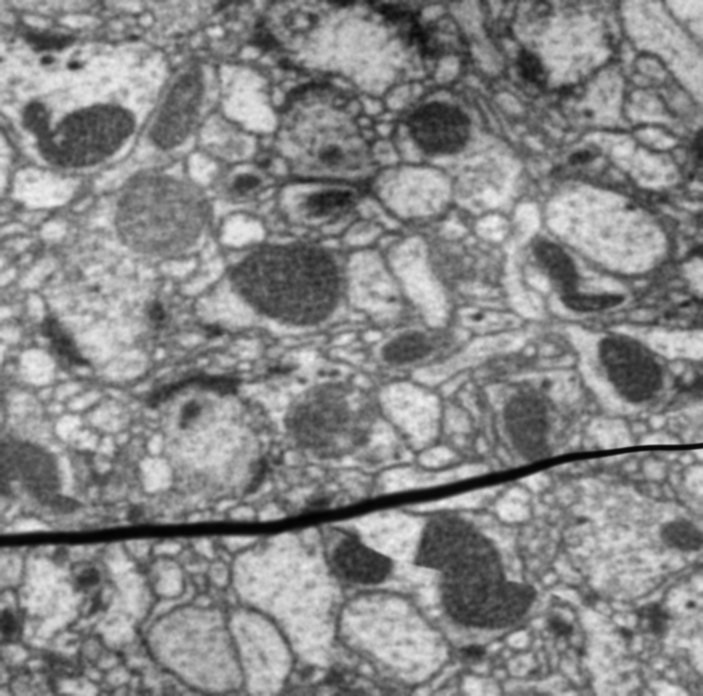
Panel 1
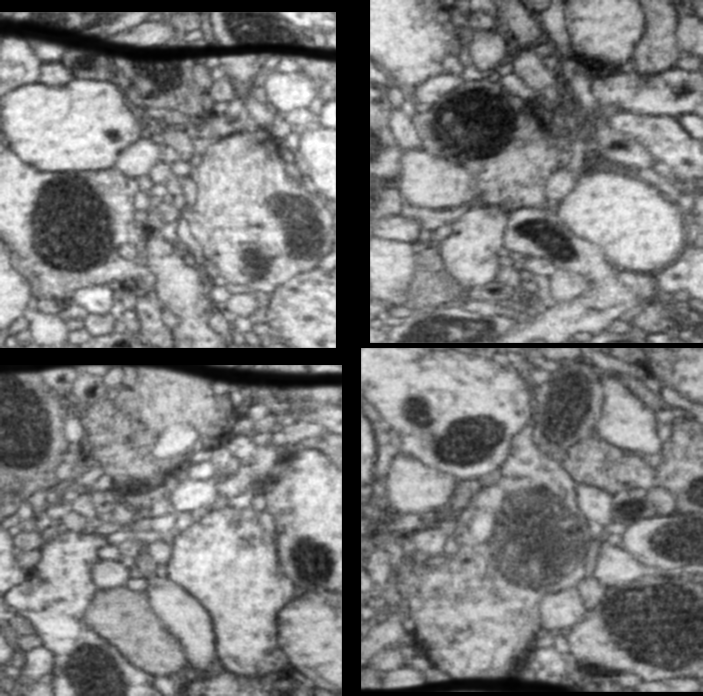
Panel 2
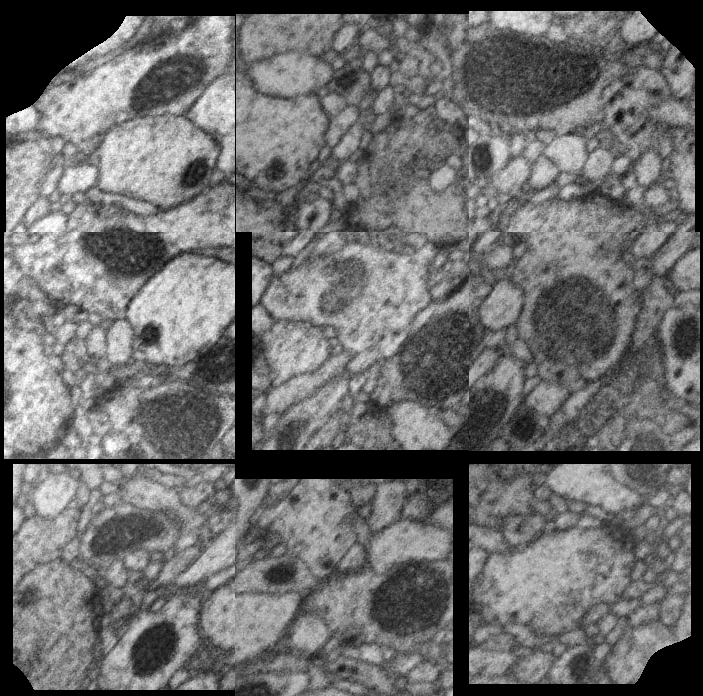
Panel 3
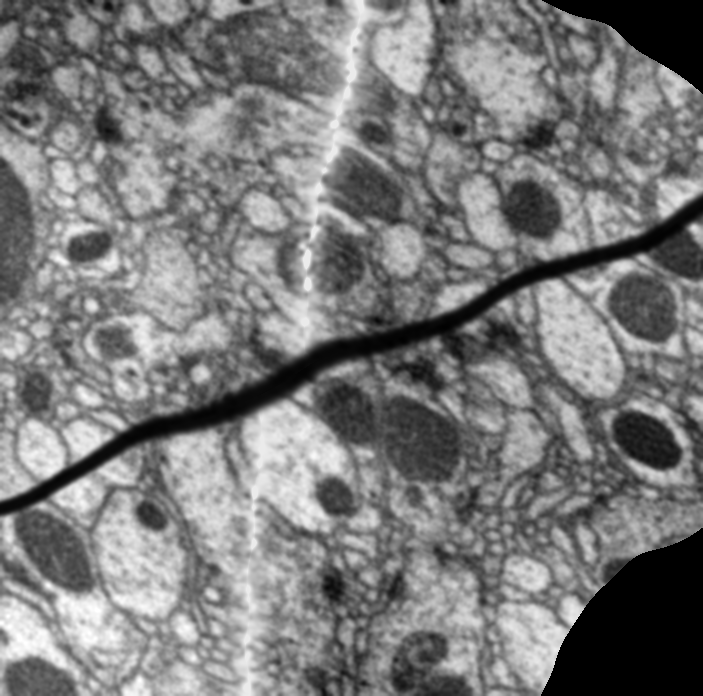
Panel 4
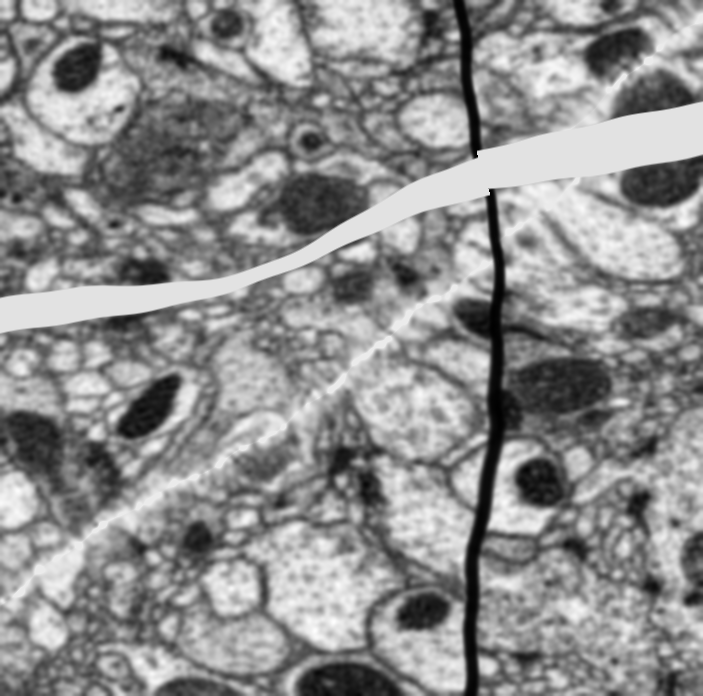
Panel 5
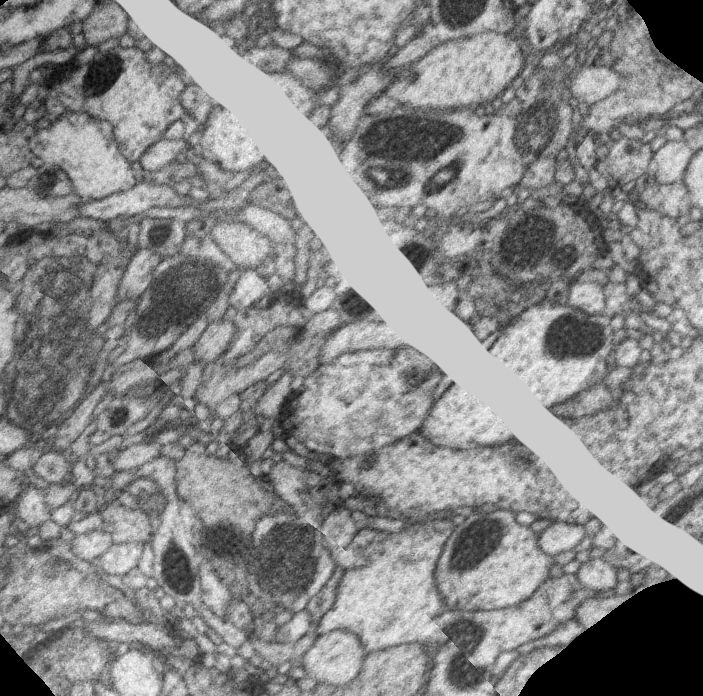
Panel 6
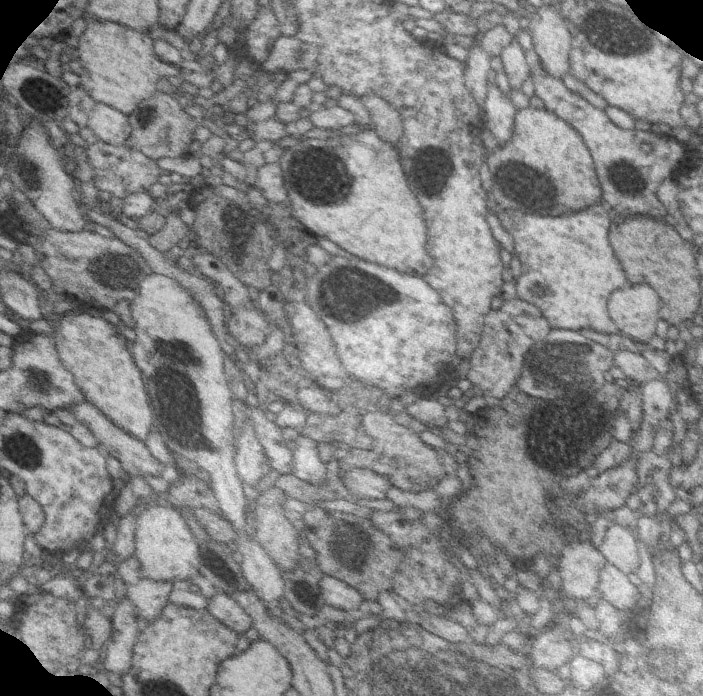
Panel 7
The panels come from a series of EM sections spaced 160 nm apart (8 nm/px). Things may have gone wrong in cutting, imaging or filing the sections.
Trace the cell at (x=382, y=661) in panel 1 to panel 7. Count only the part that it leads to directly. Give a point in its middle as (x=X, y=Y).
(x=545, y=165)

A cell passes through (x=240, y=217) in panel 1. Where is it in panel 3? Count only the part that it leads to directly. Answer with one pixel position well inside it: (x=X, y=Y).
(x=486, y=361)

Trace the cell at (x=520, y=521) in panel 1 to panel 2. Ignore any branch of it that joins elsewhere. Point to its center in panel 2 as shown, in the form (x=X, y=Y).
(x=138, y=160)

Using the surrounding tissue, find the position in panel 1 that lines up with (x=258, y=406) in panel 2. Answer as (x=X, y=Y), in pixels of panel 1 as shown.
(x=282, y=448)

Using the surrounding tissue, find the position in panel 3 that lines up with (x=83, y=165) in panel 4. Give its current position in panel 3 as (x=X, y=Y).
(x=569, y=177)

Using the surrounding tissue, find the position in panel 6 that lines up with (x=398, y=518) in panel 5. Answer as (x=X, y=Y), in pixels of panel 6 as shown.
(x=408, y=495)

